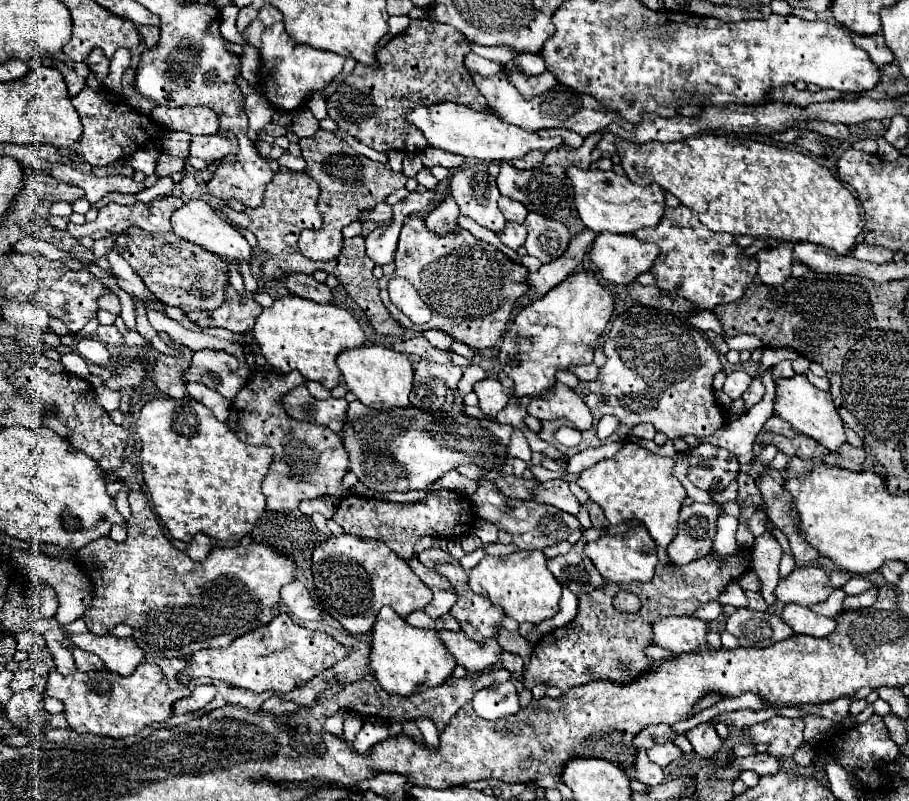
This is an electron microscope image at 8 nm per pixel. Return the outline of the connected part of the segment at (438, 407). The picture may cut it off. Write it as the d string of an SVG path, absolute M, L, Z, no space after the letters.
M418 361L414 367L414 387L410 405L416 409L424 409L428 413L444 411L452 415L464 413L464 399L458 395L458 381L462 377L462 369L448 363L438 365L432 361Z

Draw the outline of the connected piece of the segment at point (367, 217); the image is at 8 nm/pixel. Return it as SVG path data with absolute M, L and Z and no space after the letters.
M380 203L376 205L374 209L362 213L360 221L374 221L374 223L384 223L384 221L390 221L392 219L392 207L386 205L386 203Z

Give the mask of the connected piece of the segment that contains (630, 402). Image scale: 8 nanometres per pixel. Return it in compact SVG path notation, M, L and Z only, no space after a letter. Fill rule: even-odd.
M634 305L630 307L628 311L624 311L620 317L614 319L612 323L612 329L604 341L604 355L606 355L606 365L600 367L600 373L594 381L588 381L588 383L580 383L578 389L594 389L594 393L590 395L582 395L584 403L588 405L592 417L594 417L594 423L588 431L582 431L582 441L578 447L564 447L560 445L556 439L554 439L554 433L566 423L562 419L556 419L556 421L542 421L542 433L540 437L548 443L552 443L558 451L562 451L566 457L572 457L584 449L590 449L590 447L600 447L600 445L606 445L610 441L620 441L624 439L624 435L628 435L632 431L634 425L638 423L652 423L656 427L656 431L664 433L668 439L678 439L678 437L686 437L686 435L694 435L694 437L706 437L706 435L712 435L716 429L720 429L724 425L724 411L722 407L716 403L716 397L714 397L714 389L712 389L712 379L718 371L722 371L722 363L720 363L720 357L718 353L712 349L710 341L696 329L692 327L682 315L676 315L676 313L670 313L670 311L662 311L662 309L652 309L652 307L642 307L642 305ZM650 387L668 387L664 389L658 397L650 393ZM608 397L608 403L604 403L602 399ZM602 415L614 415L618 417L620 425L618 429L614 431L614 435L606 441L600 441L596 437L596 425L598 425L598 419Z

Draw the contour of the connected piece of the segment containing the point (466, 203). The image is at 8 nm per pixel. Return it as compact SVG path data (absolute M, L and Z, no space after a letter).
M474 163L468 169L454 173L450 179L450 191L464 217L474 219L478 225L494 233L504 231L506 219L496 205L500 193L496 179L488 175L488 165Z

